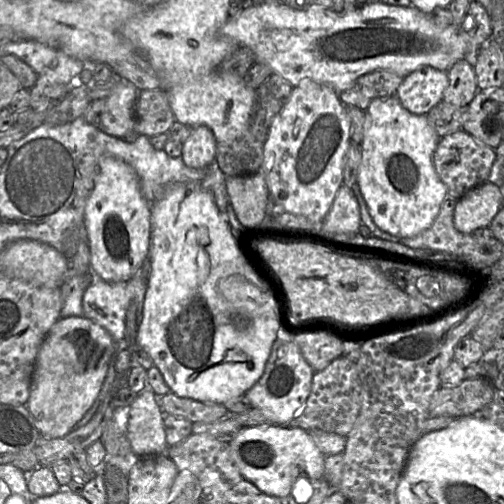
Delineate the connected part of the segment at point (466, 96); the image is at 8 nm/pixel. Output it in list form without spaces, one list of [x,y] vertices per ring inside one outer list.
[[[471,58],[456,62],[448,71],[449,84],[442,100],[460,108],[467,108],[478,86]]]

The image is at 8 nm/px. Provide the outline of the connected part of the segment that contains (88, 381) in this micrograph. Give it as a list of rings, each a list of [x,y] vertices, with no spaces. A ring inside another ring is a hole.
[[[84,316],[54,323],[39,348],[26,403],[42,438],[62,438],[75,428],[97,399],[109,361],[117,353],[118,344],[110,334]]]

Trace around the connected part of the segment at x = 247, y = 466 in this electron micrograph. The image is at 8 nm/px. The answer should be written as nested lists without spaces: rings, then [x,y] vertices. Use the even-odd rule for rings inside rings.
[[[276,424],[242,428],[236,437],[229,442],[230,451],[239,471],[245,479],[253,483],[265,494],[286,498],[291,495],[297,478],[305,475],[308,479],[321,479],[325,475],[325,455],[318,449],[309,431]]]

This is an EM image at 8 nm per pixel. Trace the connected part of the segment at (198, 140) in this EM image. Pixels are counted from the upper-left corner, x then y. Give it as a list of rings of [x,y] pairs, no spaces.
[[[197,126],[182,145],[180,158],[192,169],[208,167],[216,158],[217,142],[207,126]]]

